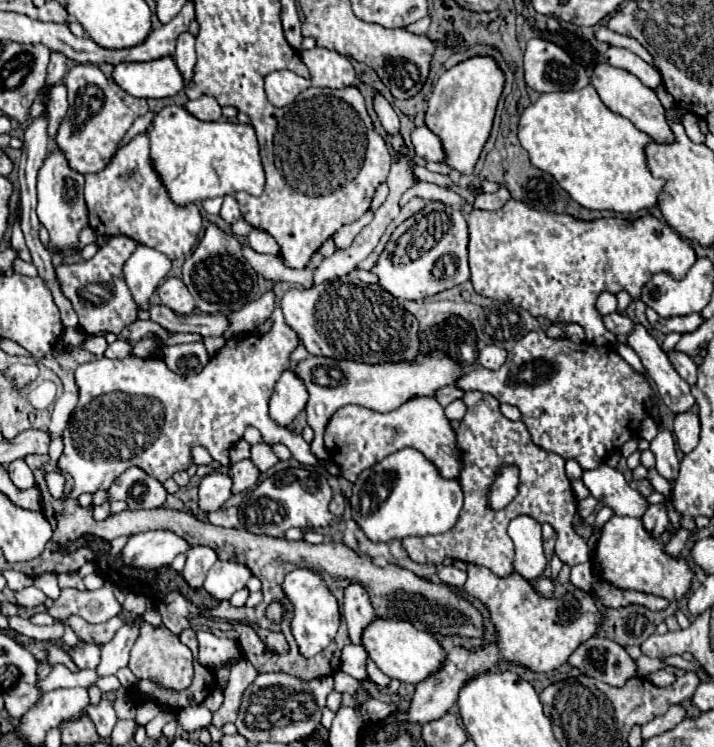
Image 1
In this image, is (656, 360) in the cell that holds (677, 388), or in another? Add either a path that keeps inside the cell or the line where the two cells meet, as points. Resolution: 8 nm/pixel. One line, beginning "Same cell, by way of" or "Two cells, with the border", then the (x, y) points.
Same cell, by way of (658, 372)

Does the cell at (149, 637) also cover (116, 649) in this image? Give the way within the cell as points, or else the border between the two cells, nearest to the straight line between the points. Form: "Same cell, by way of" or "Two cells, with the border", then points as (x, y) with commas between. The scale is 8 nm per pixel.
Two cells, with the border (128, 666), (130, 651), (132, 650), (132, 647), (134, 646), (134, 643), (136, 642), (136, 639), (139, 635), (140, 620)

